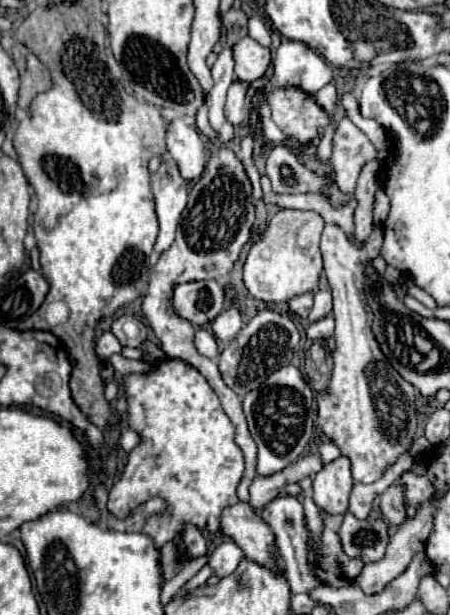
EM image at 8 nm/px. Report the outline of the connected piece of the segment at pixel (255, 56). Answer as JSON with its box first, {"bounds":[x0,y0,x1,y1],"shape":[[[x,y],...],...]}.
{"bounds":[233,38,271,82],"shape":[[[241,38],[233,46],[235,54],[235,74],[241,82],[253,82],[265,76],[269,64],[271,64],[271,52],[269,48],[259,46],[251,38]]]}

